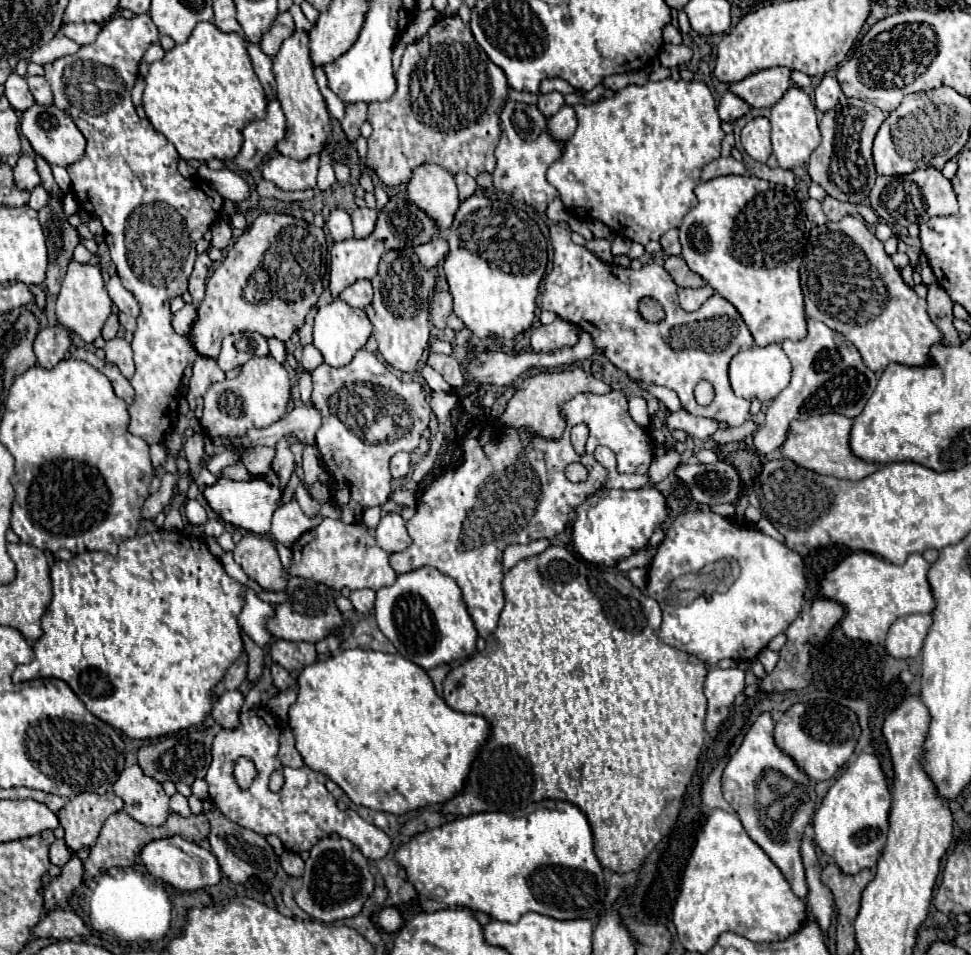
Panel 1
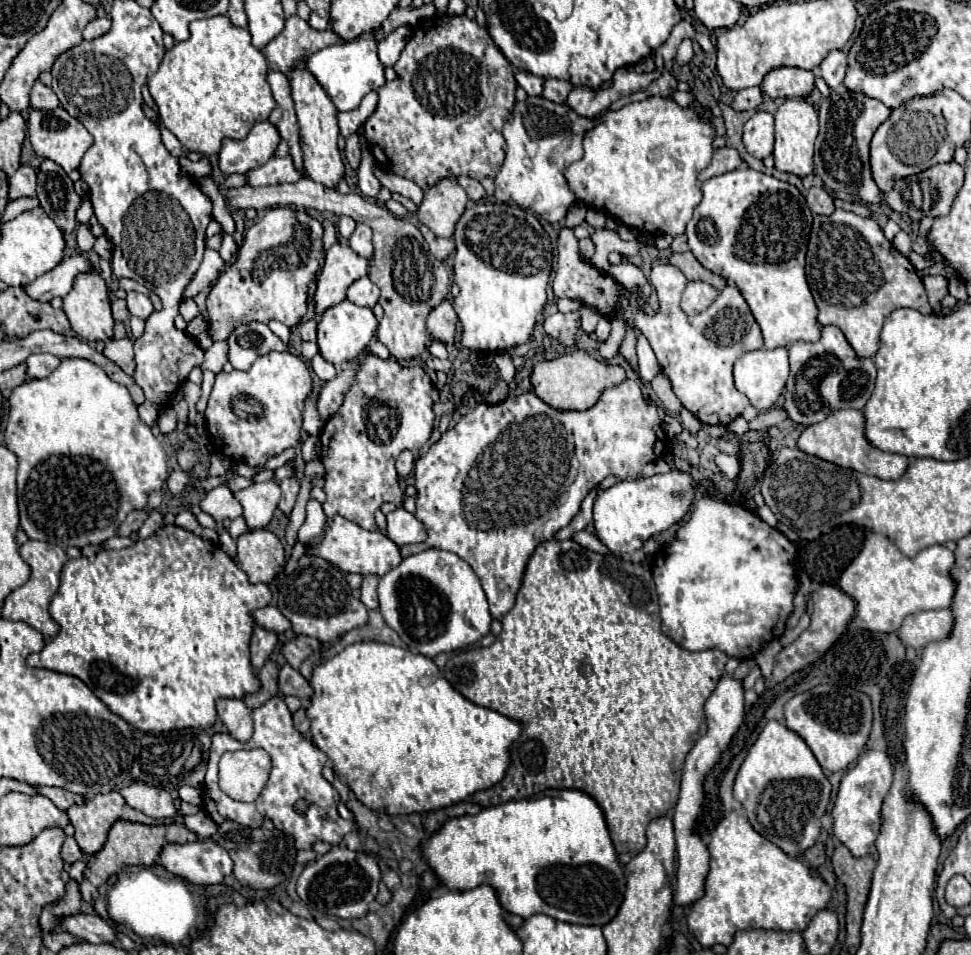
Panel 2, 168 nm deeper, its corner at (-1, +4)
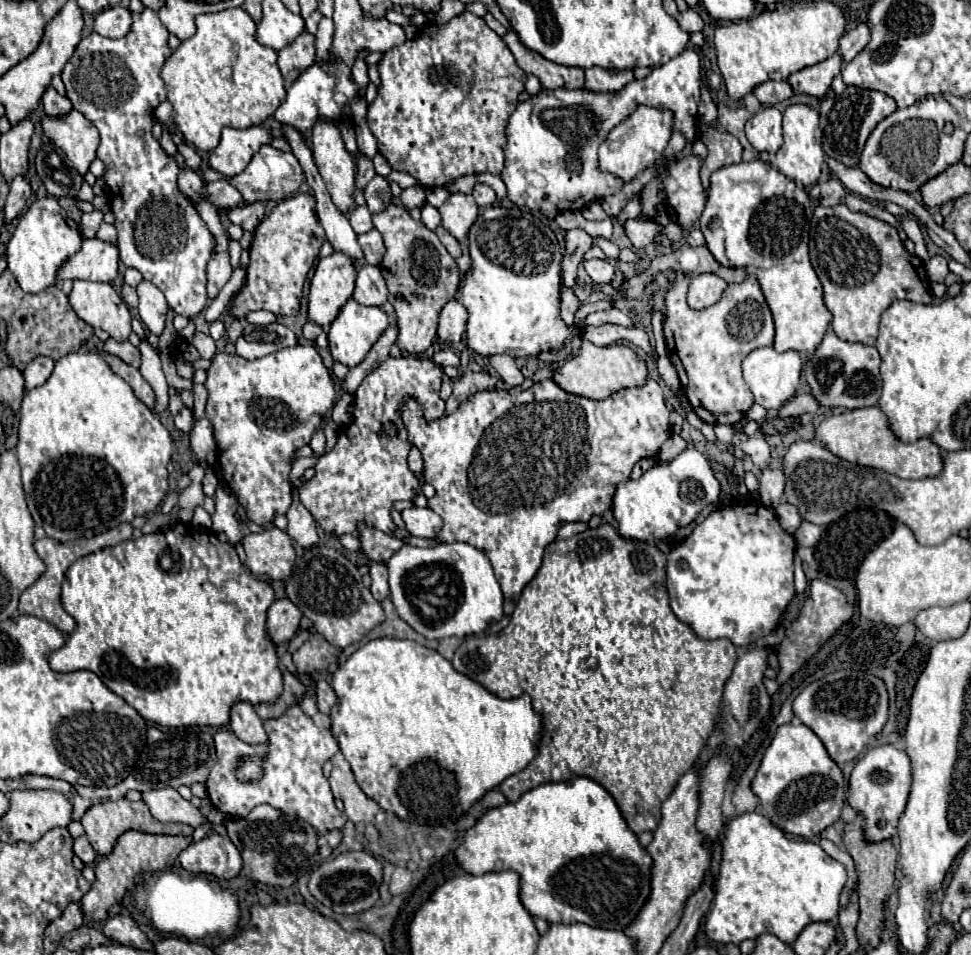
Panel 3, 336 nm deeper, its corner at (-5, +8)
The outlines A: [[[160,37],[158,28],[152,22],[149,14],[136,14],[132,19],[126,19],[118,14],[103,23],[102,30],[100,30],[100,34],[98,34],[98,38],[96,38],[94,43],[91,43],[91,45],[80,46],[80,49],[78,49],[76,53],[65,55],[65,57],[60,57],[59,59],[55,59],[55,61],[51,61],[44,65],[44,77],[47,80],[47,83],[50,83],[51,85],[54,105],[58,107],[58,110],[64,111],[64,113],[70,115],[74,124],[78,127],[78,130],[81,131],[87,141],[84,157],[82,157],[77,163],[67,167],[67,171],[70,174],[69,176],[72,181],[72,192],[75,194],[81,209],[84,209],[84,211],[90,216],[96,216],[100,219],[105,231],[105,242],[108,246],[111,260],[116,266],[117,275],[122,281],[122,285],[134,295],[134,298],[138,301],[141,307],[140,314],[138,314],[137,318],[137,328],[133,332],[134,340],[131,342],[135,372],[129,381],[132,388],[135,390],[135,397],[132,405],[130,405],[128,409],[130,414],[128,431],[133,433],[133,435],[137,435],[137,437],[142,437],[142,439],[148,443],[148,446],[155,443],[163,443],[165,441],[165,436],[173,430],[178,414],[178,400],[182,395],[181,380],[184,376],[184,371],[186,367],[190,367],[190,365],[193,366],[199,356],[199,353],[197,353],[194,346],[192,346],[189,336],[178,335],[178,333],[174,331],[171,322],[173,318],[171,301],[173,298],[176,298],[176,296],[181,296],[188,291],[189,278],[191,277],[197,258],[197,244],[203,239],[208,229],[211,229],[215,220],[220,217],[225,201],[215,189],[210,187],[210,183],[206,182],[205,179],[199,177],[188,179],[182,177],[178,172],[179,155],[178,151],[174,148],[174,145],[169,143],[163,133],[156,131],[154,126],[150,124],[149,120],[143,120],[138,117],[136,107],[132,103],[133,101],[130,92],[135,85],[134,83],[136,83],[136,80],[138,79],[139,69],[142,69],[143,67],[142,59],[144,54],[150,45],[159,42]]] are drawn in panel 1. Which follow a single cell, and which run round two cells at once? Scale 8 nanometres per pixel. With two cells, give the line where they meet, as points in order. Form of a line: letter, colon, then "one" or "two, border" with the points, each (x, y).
A: one

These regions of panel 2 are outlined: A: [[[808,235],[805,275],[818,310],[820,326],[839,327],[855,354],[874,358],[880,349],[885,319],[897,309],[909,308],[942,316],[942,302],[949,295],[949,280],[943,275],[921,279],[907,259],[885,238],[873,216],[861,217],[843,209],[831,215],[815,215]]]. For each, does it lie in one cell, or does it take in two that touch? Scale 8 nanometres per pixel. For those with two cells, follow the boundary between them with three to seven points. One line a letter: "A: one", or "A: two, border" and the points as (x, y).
A: two, border (922, 279), (927, 301), (933, 313)

